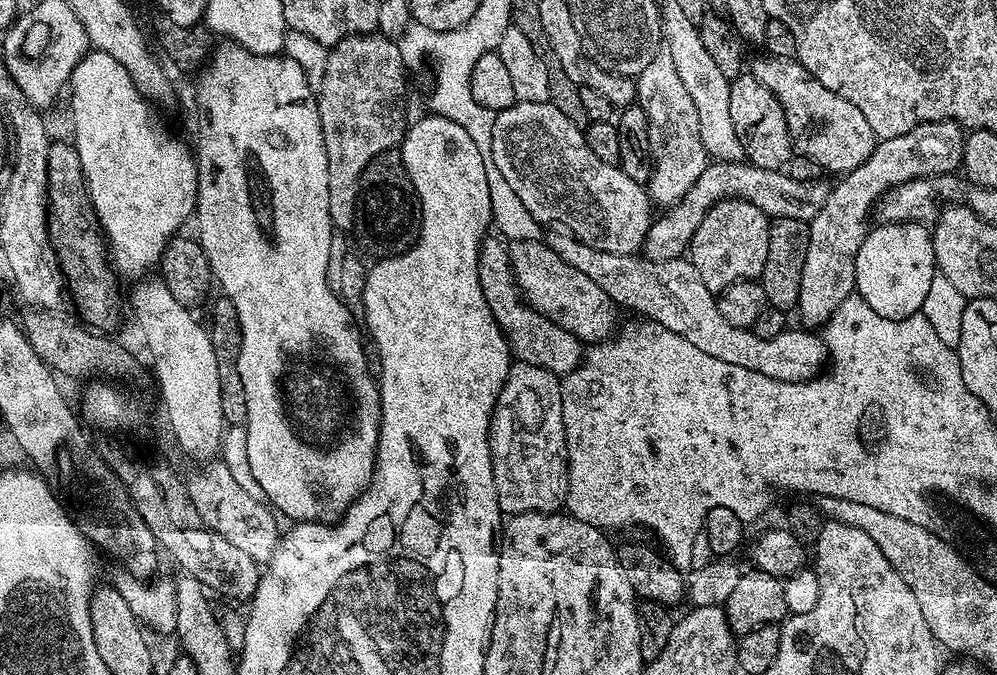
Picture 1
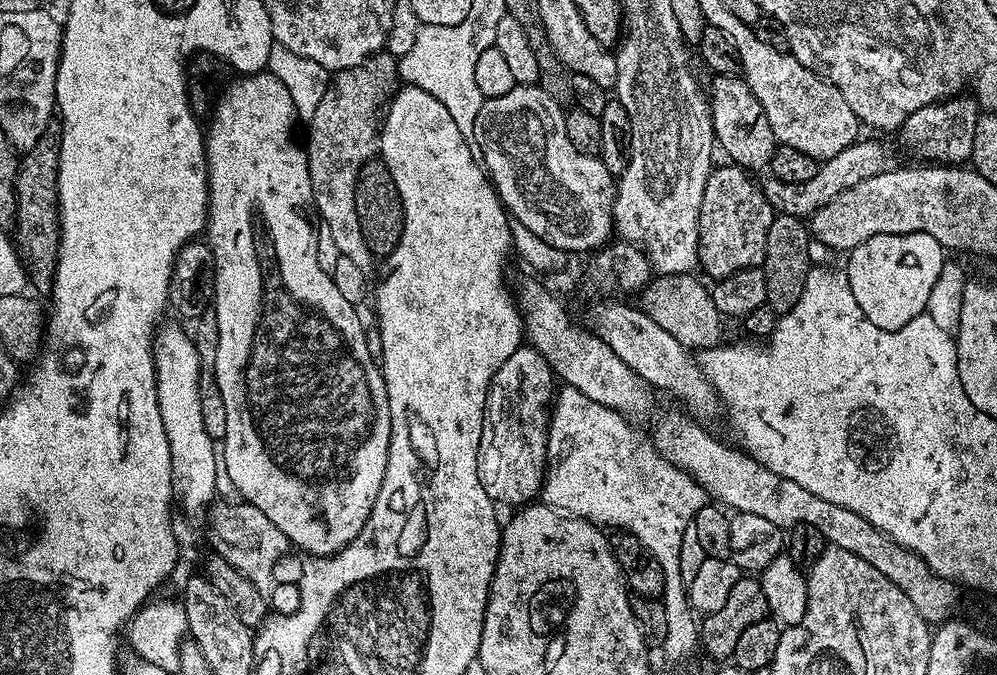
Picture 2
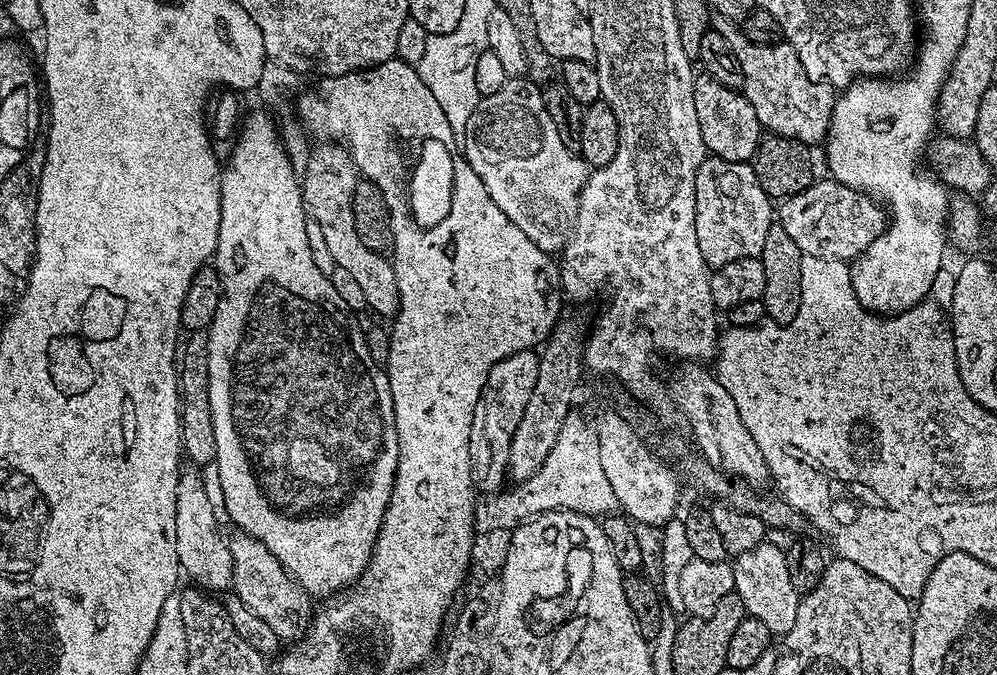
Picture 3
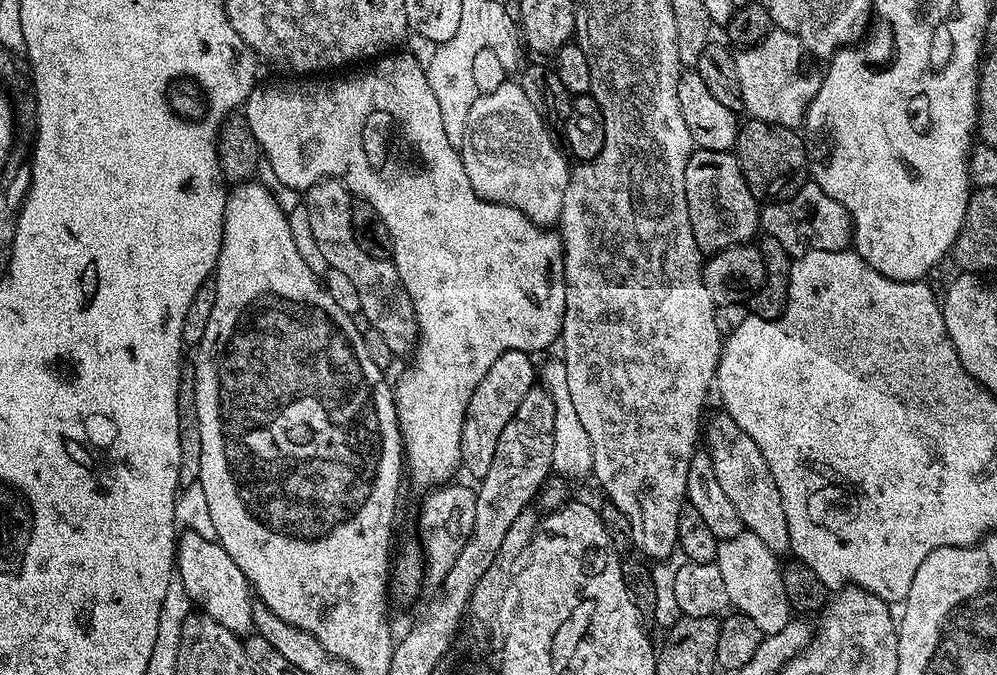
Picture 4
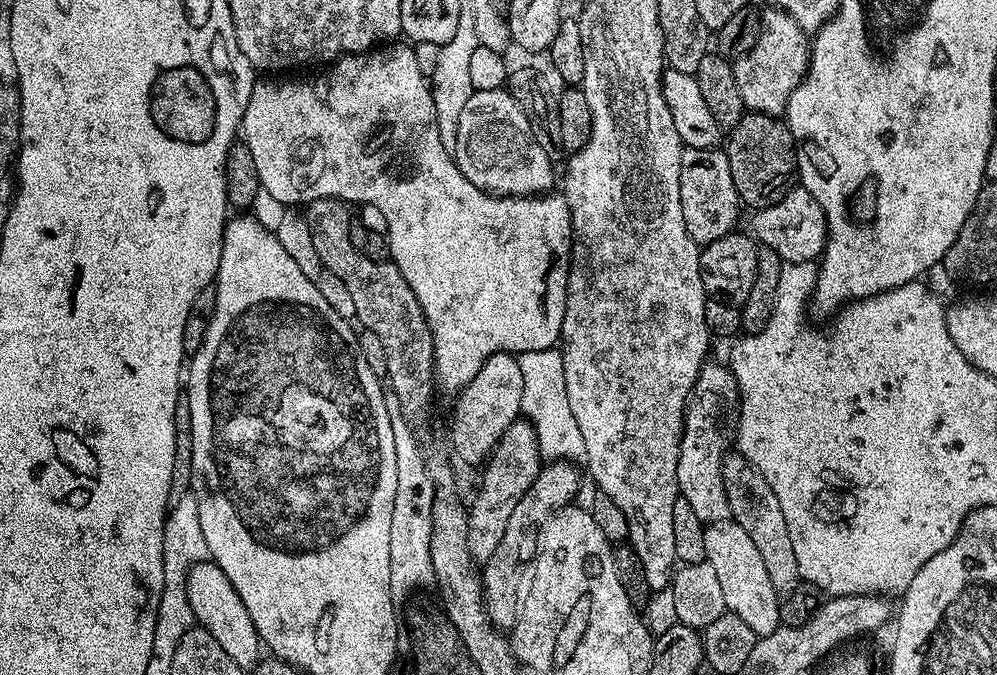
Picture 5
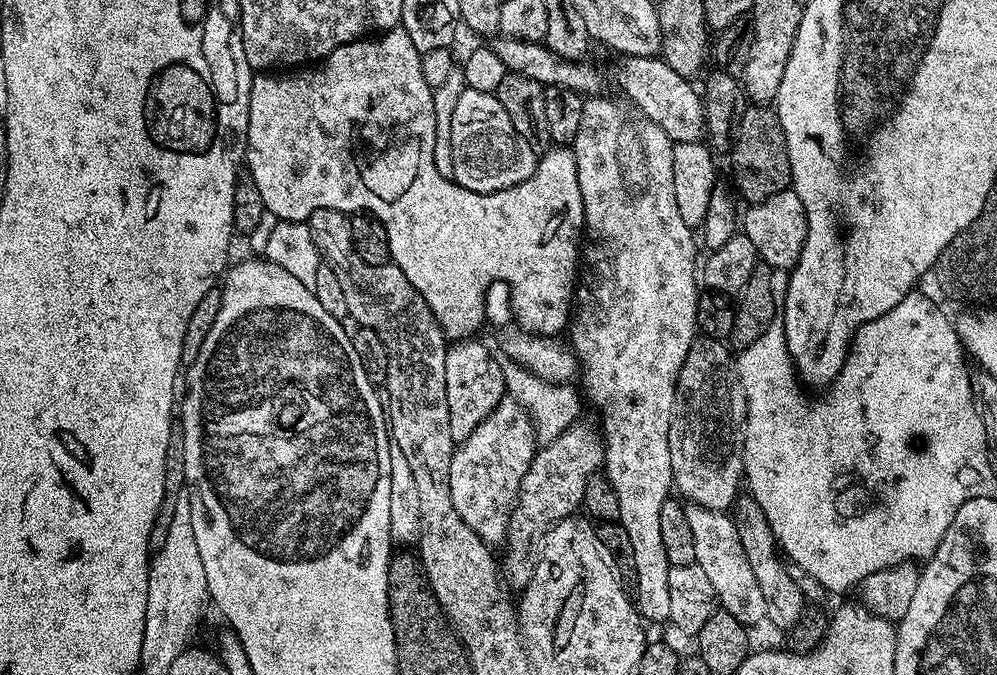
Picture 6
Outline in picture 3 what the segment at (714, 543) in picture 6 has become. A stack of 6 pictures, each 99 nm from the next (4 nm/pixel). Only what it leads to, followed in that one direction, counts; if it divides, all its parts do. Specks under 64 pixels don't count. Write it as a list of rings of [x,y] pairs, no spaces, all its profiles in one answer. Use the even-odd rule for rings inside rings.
[[[771,542],[762,543],[752,550],[746,550],[746,554],[735,557],[731,566],[734,574],[734,595],[742,602],[745,613],[758,618],[758,622],[763,622],[766,630],[777,637],[784,637],[790,626],[794,626],[794,618],[798,618],[801,598],[801,593],[796,592],[794,585],[790,583],[784,548]]]

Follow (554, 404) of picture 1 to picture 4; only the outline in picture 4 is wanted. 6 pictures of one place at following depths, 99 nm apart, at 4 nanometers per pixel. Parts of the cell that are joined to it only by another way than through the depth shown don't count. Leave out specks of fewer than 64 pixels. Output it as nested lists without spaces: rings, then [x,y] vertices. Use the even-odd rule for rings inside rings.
[[[510,350],[486,370],[486,378],[478,382],[478,390],[468,403],[468,413],[462,422],[462,442],[460,443],[460,463],[463,471],[469,472],[473,478],[479,478],[490,470],[490,462],[494,458],[494,450],[498,446],[498,438],[502,430],[506,430],[506,422],[514,418],[514,410],[522,406],[522,398],[530,394],[537,383],[538,368],[532,365],[533,357],[526,352]]]

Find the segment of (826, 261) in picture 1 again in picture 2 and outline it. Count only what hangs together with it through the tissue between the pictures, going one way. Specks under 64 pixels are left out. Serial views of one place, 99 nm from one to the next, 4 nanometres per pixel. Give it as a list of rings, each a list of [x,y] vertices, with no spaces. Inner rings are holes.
[[[957,94],[940,100],[922,110],[914,110],[910,118],[898,130],[900,140],[912,152],[924,158],[932,158],[950,166],[967,163],[972,156],[975,127],[980,115],[980,107],[975,97],[968,94]]]

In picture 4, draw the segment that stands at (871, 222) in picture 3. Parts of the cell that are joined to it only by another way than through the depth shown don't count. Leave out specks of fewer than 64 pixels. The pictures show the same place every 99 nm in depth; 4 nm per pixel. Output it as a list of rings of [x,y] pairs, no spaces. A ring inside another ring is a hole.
[[[815,182],[803,184],[789,200],[765,203],[760,210],[760,226],[767,235],[778,238],[793,258],[810,250],[842,252],[854,240],[851,215]]]

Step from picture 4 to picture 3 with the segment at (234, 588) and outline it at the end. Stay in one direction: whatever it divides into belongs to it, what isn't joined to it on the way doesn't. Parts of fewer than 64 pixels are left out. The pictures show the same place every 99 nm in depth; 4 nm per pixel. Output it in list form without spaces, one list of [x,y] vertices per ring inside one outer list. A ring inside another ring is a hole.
[[[181,471],[176,495],[176,549],[181,573],[193,585],[212,594],[220,594],[232,583],[232,555],[228,540],[216,532],[216,514],[208,501],[208,492],[196,472]]]

